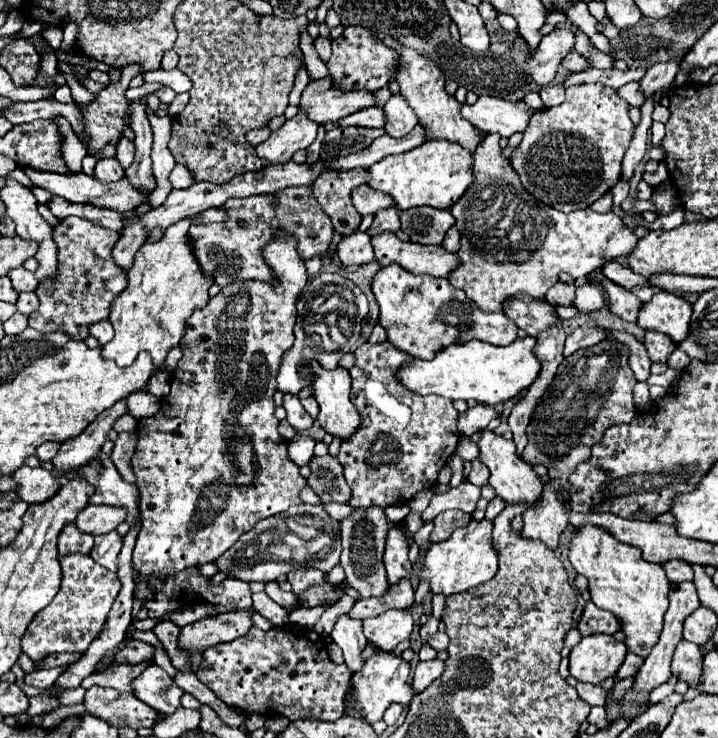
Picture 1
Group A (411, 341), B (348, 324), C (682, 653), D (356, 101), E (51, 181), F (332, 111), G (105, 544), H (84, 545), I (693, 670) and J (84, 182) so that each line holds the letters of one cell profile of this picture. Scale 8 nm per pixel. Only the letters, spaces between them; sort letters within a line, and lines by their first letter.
A
B
C I
D F
E J
G
H

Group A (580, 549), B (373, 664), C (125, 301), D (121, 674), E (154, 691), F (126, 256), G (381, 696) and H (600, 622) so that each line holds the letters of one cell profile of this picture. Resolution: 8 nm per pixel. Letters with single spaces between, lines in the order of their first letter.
A
B G
C
D
E
F
H

